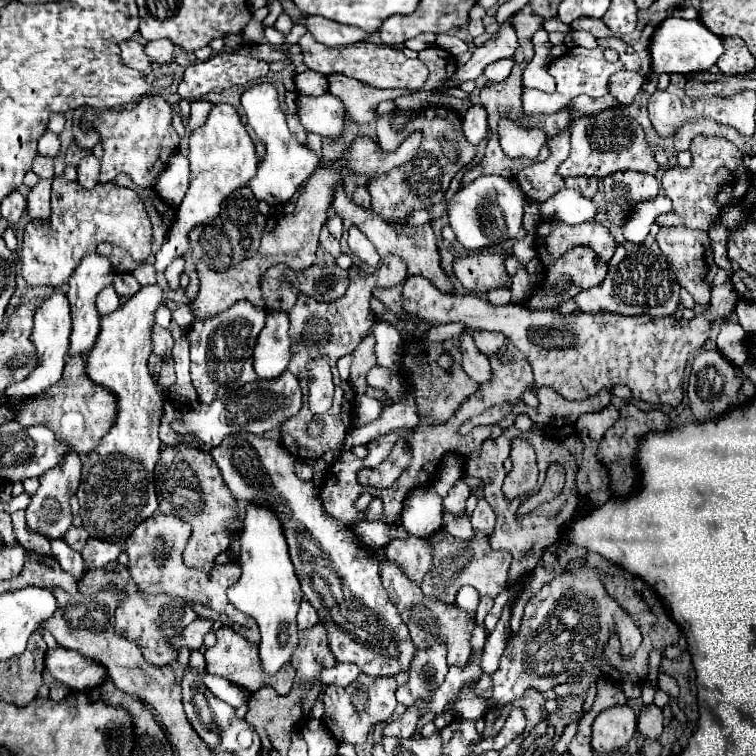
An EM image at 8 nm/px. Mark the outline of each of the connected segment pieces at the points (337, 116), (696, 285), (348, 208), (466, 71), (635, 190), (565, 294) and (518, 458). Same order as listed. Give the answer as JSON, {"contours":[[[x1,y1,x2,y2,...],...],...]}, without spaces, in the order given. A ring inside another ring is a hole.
{"contours":[[[331,93,323,95,299,95,297,97,297,115,301,125,307,131,325,135,325,137,339,137,345,125,345,111,343,103,333,97]],[[669,227,669,229,661,229,659,235,655,237,663,255,667,257,673,273,677,275,677,281,681,283,681,287,685,287,691,297,695,299,695,303,699,305,707,305,709,297,711,297,711,289,709,289,709,281,707,281,707,265,703,261,703,253,705,247,709,245,709,237,705,231,695,231,695,229,687,229,687,227]],[[339,187,335,193,335,201,333,201,333,209,335,213,343,219,343,223,353,223,357,225,367,239,371,239,371,243,377,247,379,255,399,255,405,263,407,263,407,275,421,275,425,279,429,279,441,293,453,293,453,281,449,279,449,275,441,269,441,255,437,249,437,239,433,235,431,225,423,225,423,227,413,227,413,225,397,225,397,223,385,223,381,217,377,217,371,209,363,209,357,207,347,193]],[[505,21,501,25,501,31,493,39,489,39,485,45,475,47,471,61,461,65,455,71,453,79,445,81,441,87,457,87,461,81,477,79,481,75,481,71,485,69,485,65,491,65,491,63,495,63,499,59,509,59,513,55,515,47,517,47,517,37,513,35,511,23]],[[617,171,603,179,605,189,605,213,611,229,623,229,637,203,657,197,659,183,653,175]],[[573,247,569,249,561,259,557,259,553,267,547,267,545,271,545,283,543,289,539,289,531,299,527,301,527,307,543,307,543,309,555,309,559,303,569,301,577,291,595,287,605,279,607,275,607,263,603,263,591,247]],[[515,439,511,449,511,459,513,459,513,469,509,477,505,477,503,485,505,497,517,497,521,493,527,493,537,483,535,453,525,439]]]}

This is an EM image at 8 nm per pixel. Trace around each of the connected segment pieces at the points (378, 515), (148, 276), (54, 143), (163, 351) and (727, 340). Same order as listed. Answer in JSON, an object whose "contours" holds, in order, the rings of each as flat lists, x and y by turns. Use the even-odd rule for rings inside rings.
{"contours":[[[373,497,371,507,367,509,367,521,385,521,385,513,383,513,383,501,381,497]],[[141,263,141,265,133,271,133,277,135,277,141,285,149,285,149,283,155,283,155,281,157,281,151,263]],[[47,129,47,131,39,137,39,153,41,153,41,155,47,155,47,157,59,155,59,137,57,137,53,131]],[[155,325,153,327,153,353,157,357,169,357,171,349,173,349,173,335,171,335,171,331]],[[725,321,717,335,717,349,735,365,743,365,747,361,747,343,745,331,735,321]]]}

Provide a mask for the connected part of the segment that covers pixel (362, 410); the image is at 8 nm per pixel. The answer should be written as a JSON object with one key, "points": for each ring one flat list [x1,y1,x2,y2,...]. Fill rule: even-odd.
{"points":[[367,395,355,397,355,425,367,425,381,417,381,411,387,405,381,399,373,399]]}

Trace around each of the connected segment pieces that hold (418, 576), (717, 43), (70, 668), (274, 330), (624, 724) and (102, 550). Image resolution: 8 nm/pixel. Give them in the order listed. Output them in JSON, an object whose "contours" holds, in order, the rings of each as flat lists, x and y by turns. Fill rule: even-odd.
{"contours":[[[409,535,407,539,393,539,387,545,387,557,401,563,401,567,409,571,409,577,421,583,423,575,433,567,431,537,423,539]],[[667,17,653,33,649,53,651,53,653,73,689,75,695,71,709,71,717,63,717,59,725,53,725,47,723,47,723,39,711,33,699,19]],[[65,647,47,649,45,669,57,681,77,691,93,689,105,679,105,669,99,663,93,663,93,659,83,657,81,653,65,649]],[[269,311,267,323,257,337,253,351,253,365,261,379,273,379,287,369,289,363,289,317,285,313]],[[615,705,601,711,593,721,591,747,597,753,609,753,613,749,627,747,637,727,637,715,631,705]],[[91,537,85,545,85,549,81,551,81,555,89,569,97,569,97,567,105,567,111,561,117,561,121,551,123,551,123,547,119,543,107,543,107,541,99,541,99,539]]]}

